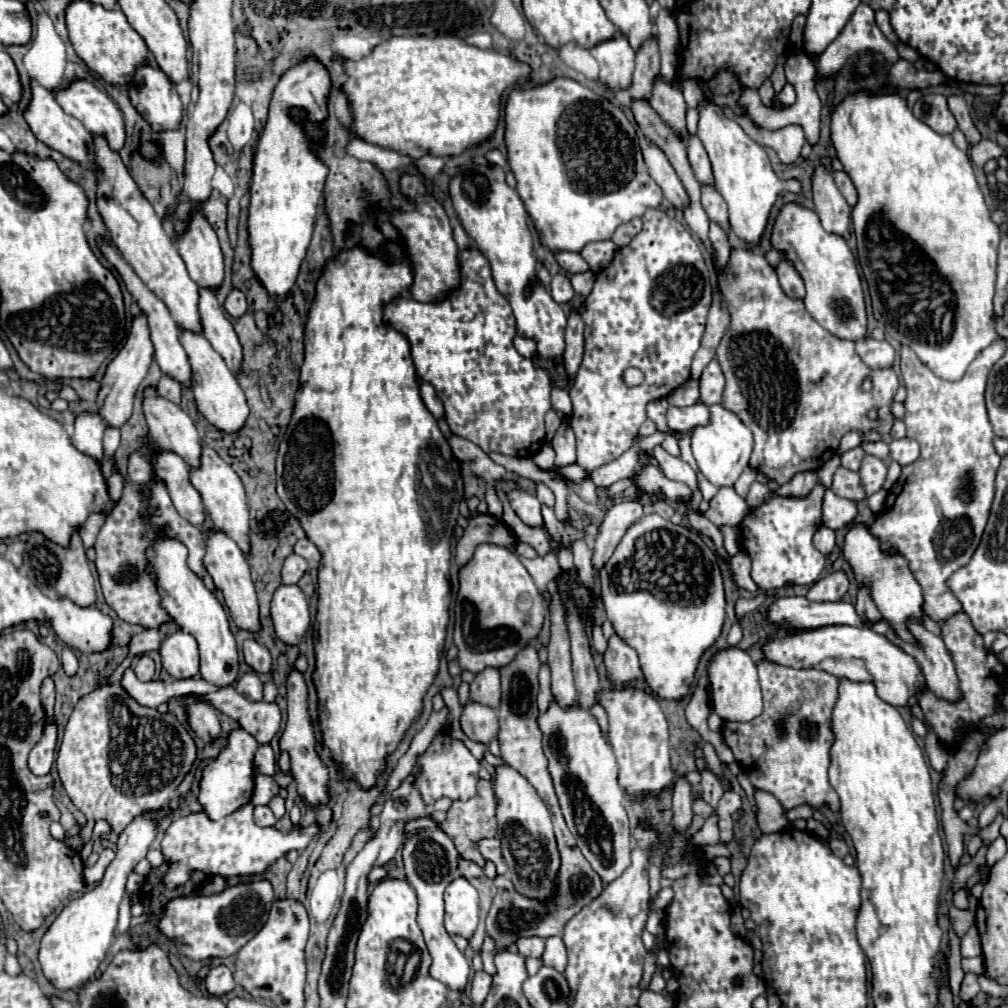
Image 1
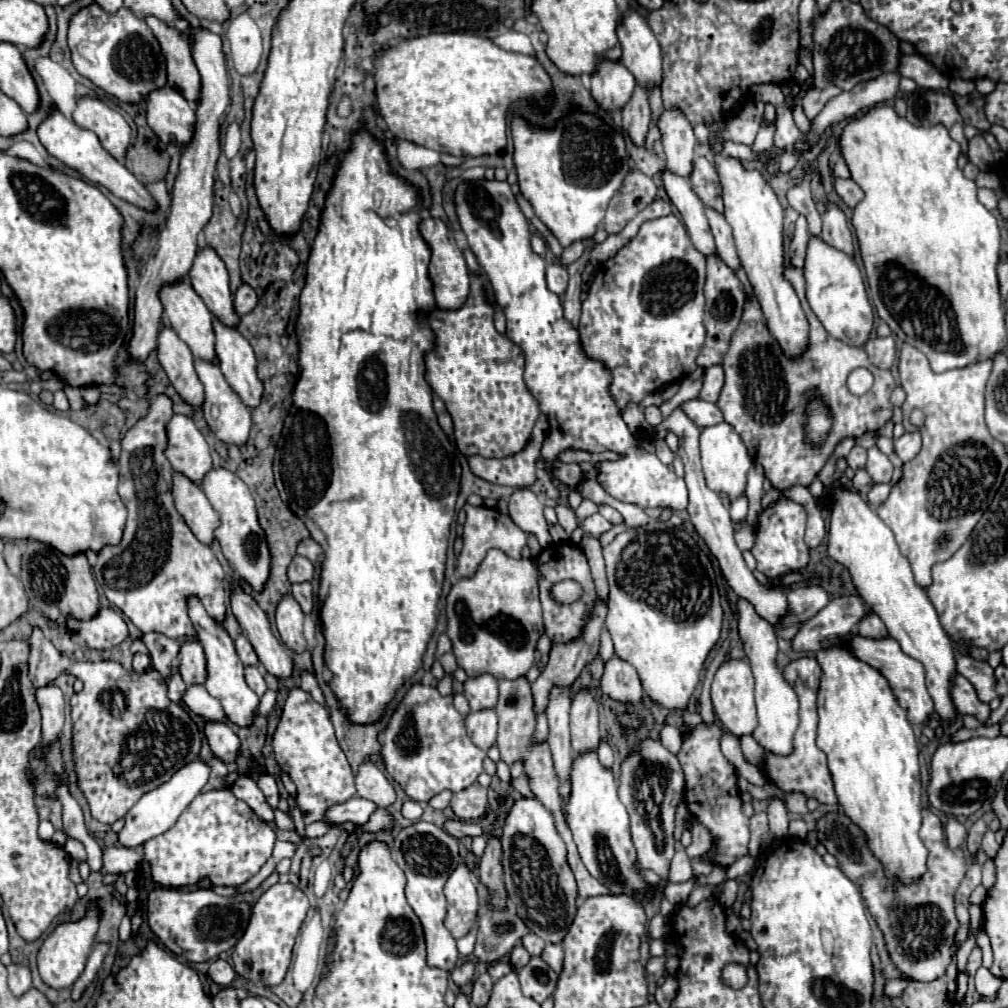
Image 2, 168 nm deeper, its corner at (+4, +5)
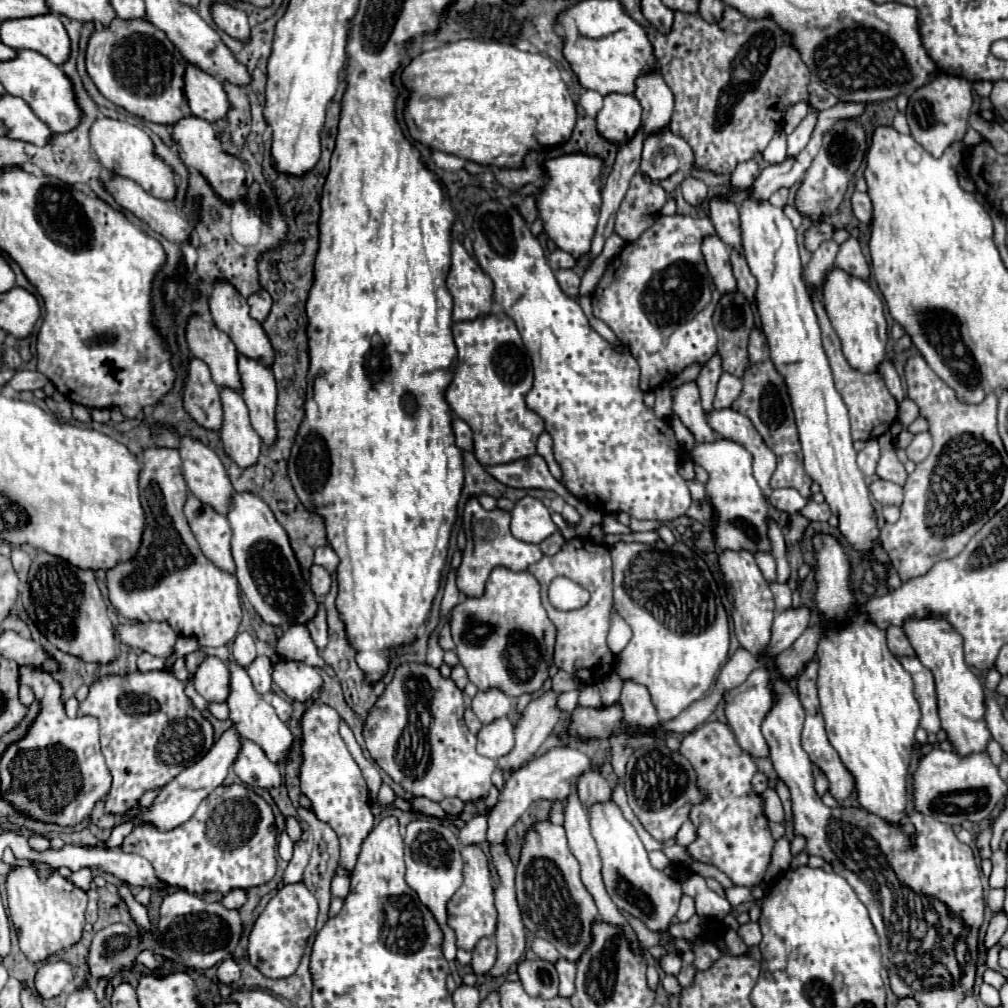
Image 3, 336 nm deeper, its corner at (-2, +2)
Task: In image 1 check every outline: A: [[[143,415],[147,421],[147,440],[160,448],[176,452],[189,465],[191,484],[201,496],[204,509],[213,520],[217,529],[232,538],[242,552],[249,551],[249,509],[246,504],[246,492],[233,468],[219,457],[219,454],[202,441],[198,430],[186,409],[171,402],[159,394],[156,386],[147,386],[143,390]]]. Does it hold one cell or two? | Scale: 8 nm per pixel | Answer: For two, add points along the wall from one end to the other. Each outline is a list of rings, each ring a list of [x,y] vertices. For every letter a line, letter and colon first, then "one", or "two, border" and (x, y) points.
A: two, border (203, 442), (201, 444), (199, 463), (195, 467), (190, 468)

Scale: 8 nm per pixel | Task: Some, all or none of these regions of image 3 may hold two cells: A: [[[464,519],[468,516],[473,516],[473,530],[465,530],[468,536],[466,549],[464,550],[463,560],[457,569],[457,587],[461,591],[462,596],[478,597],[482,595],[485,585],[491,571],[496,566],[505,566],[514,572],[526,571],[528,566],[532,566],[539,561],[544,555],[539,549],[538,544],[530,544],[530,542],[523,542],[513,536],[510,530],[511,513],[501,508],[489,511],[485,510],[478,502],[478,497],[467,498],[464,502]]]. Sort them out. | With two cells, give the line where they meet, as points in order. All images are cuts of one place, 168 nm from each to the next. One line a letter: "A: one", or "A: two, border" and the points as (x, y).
A: one

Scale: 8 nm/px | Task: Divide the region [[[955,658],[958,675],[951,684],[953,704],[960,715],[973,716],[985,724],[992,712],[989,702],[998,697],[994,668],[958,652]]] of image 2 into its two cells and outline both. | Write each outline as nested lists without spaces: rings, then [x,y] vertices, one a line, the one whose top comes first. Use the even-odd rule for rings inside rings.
[[[958,652],[955,653],[955,658],[958,674],[971,682],[981,701],[989,703],[998,697],[994,668],[990,667],[988,662],[978,661]]]
[[[956,675],[951,684],[951,697],[953,704],[960,715],[975,717],[981,724],[985,724],[991,716],[991,707],[979,699],[975,687],[966,677]]]

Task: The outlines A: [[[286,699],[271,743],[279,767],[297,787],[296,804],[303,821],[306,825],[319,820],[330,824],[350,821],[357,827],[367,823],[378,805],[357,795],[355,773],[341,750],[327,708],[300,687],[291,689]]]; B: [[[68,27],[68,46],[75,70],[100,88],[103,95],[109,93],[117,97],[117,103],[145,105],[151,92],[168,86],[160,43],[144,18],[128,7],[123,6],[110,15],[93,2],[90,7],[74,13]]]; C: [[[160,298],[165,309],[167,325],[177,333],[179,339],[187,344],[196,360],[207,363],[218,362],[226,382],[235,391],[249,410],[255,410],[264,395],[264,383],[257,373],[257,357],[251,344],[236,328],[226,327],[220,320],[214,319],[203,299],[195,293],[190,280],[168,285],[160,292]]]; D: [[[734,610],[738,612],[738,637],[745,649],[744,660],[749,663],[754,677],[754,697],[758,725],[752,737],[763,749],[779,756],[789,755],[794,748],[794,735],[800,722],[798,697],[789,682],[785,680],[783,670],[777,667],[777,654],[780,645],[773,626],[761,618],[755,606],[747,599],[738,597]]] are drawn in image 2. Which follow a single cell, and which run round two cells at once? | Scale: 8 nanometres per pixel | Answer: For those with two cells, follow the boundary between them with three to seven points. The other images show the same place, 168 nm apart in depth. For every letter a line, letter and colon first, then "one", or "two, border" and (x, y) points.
A: two, border (356, 795), (344, 802), (334, 804), (324, 814), (324, 819)
B: one
C: two, border (214, 319), (213, 349), (218, 361)
D: one

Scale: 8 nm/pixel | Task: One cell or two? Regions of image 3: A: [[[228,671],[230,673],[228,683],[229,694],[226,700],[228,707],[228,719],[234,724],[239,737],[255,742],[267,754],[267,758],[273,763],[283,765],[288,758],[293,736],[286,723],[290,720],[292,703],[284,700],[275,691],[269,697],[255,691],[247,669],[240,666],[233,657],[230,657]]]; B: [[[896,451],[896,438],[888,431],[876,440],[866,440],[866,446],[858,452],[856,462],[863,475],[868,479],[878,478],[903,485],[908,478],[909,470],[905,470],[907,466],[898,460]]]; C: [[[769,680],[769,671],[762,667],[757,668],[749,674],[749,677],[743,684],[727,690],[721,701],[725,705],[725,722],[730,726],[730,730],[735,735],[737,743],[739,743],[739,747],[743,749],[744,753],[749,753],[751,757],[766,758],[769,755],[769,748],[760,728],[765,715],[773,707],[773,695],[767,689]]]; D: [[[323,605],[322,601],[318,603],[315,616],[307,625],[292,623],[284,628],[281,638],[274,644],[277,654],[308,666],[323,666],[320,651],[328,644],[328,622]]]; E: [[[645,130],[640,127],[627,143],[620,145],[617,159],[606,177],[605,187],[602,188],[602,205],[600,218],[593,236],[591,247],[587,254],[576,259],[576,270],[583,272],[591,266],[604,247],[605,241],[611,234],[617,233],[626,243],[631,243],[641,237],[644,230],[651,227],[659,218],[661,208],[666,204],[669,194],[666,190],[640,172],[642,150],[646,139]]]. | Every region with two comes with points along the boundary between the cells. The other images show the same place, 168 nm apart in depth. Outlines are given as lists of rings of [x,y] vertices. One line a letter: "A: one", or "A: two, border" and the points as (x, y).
A: two, border (268, 697), (274, 712), (285, 723)
B: two, border (877, 439), (879, 457), (875, 467), (875, 477)
C: one
D: two, border (306, 625), (312, 641), (320, 650)
E: two, border (639, 171), (630, 178), (626, 194), (620, 201), (614, 219), (614, 232)

